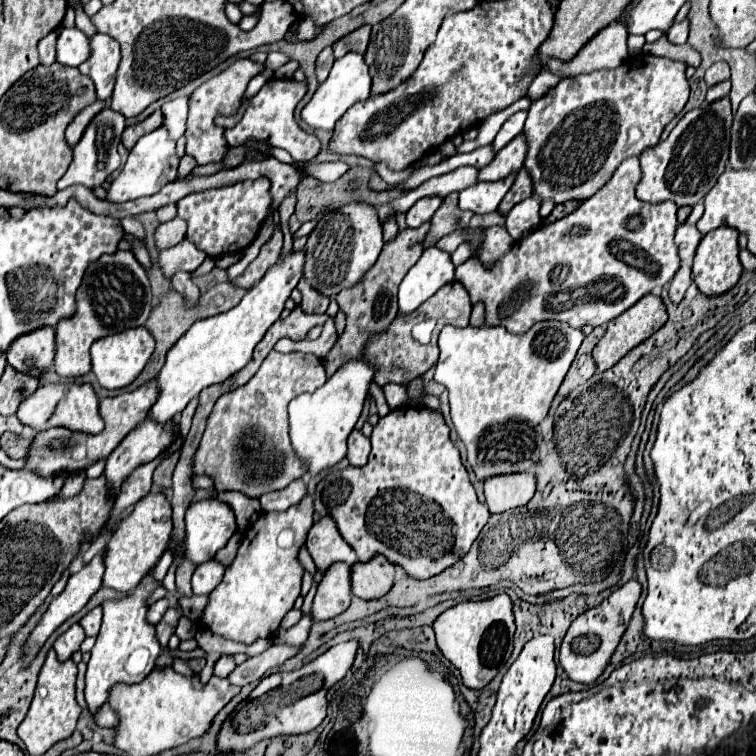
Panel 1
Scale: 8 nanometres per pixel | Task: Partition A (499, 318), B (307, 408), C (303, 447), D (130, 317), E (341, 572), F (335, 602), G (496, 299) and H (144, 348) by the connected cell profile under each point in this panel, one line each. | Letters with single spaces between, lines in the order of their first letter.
A G
B C
D
E F
H

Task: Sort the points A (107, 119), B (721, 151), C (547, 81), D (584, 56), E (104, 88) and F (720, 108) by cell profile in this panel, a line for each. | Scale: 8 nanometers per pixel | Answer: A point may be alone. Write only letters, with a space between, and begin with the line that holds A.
A
B F
C
D
E

